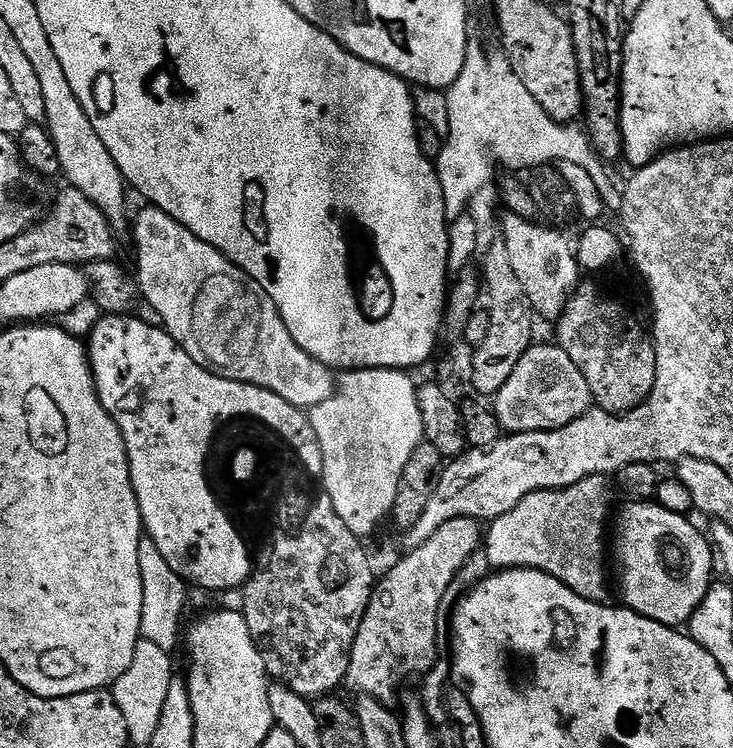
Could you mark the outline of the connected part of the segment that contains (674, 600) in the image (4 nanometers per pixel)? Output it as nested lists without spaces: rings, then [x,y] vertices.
[[[669,478],[669,480],[661,479],[659,481],[656,495],[654,497],[655,502],[628,502],[625,503],[625,508],[620,513],[615,513],[614,516],[614,528],[616,524],[616,568],[620,571],[620,596],[622,599],[623,607],[630,609],[631,612],[637,612],[642,614],[646,618],[650,618],[654,622],[662,622],[663,624],[671,624],[673,626],[687,625],[688,620],[694,614],[694,610],[702,602],[702,598],[707,594],[710,585],[713,583],[714,577],[712,577],[712,568],[714,572],[714,549],[710,543],[709,537],[704,536],[687,520],[684,516],[679,516],[676,512],[689,511],[692,508],[692,499],[690,494],[682,482],[675,478]]]

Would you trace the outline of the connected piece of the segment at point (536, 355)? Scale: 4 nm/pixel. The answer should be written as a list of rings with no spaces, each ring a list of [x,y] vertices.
[[[536,342],[522,354],[522,362],[506,378],[506,386],[496,392],[494,411],[501,433],[553,432],[582,418],[593,404],[590,386],[586,386],[586,378],[582,378],[582,370],[574,366],[570,354],[555,343]]]

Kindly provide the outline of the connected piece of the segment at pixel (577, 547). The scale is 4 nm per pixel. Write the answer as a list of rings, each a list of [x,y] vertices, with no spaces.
[[[587,476],[574,486],[526,494],[512,510],[506,510],[506,514],[487,525],[482,551],[489,569],[542,570],[582,598],[607,601],[608,592],[604,589],[604,527],[610,524],[607,483],[603,476]]]

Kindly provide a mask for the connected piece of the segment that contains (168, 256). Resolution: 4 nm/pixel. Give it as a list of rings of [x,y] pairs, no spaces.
[[[144,206],[136,216],[132,236],[136,239],[134,279],[139,285],[139,295],[143,302],[145,300],[160,315],[159,323],[163,331],[171,334],[178,346],[182,346],[182,350],[186,350],[186,354],[190,354],[190,358],[198,362],[198,366],[227,380],[262,386],[278,394],[278,398],[286,398],[286,402],[305,410],[317,408],[326,398],[332,396],[333,369],[310,358],[310,354],[306,354],[302,346],[294,342],[270,294],[259,288],[234,262],[227,260],[214,246],[202,242],[202,238],[190,234],[186,226],[170,218],[170,214],[160,208]]]

